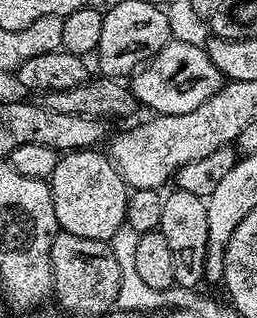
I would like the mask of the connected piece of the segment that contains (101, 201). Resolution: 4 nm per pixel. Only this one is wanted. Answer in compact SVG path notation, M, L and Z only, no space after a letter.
M95 148L64 153L57 168L53 168L49 181L53 212L57 212L62 233L110 242L112 236L126 223L129 188L106 153Z

